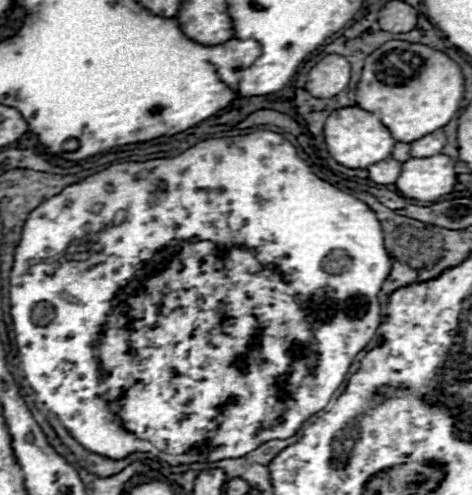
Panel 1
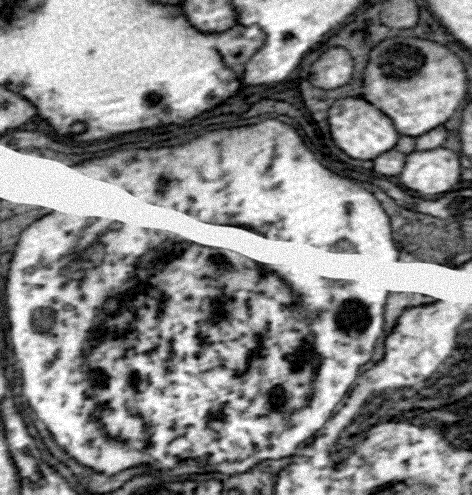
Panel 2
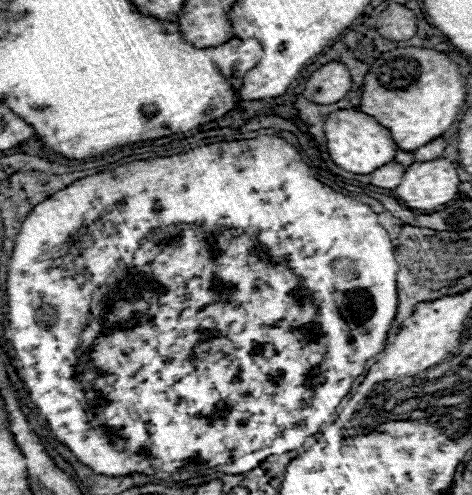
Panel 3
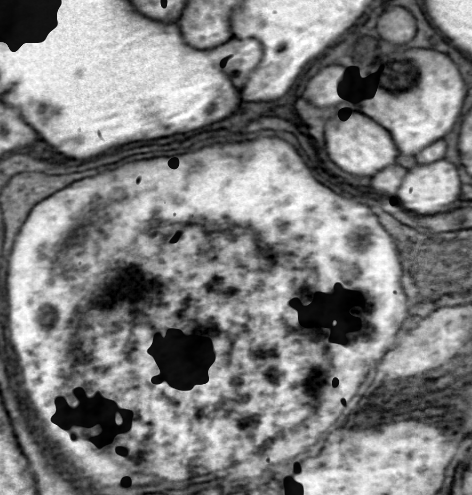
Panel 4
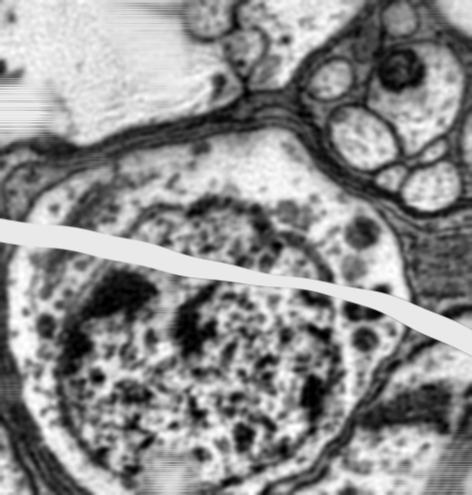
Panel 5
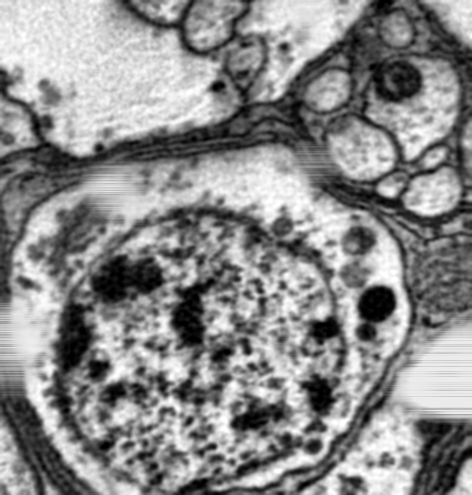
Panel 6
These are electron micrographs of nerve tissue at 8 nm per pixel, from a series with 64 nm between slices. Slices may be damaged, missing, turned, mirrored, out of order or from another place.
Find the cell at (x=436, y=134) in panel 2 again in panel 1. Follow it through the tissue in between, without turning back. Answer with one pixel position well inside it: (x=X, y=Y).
(x=429, y=147)

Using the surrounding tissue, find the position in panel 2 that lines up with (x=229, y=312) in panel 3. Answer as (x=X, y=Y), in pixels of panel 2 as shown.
(x=226, y=320)

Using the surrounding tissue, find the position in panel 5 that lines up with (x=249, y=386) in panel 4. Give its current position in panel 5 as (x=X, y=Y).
(x=246, y=396)

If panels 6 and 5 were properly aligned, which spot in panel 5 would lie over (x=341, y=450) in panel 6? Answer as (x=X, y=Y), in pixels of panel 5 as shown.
(x=337, y=462)

